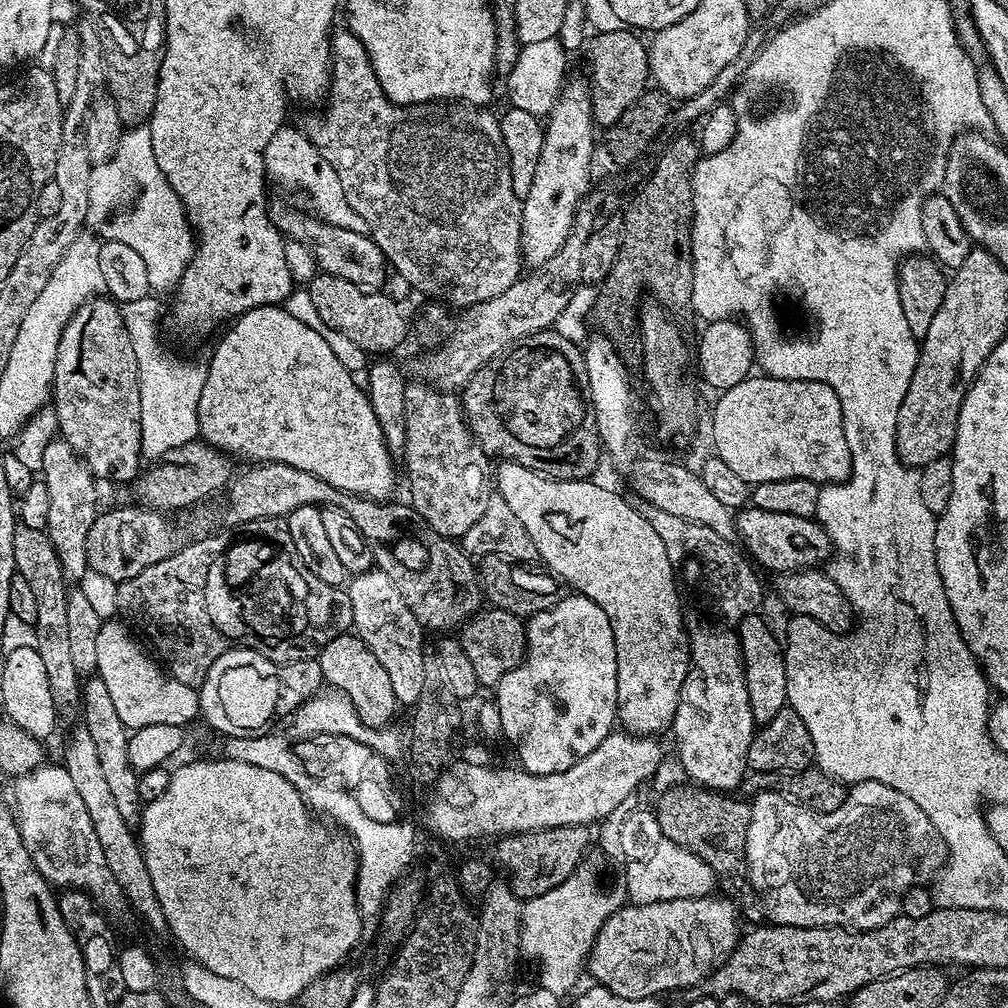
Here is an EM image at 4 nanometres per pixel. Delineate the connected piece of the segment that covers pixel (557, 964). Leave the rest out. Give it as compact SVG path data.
M581 866L562 885L521 905L520 949L539 963L539 987L562 998L575 986L601 926L627 901L626 887L616 884L612 889L601 888L595 870Z

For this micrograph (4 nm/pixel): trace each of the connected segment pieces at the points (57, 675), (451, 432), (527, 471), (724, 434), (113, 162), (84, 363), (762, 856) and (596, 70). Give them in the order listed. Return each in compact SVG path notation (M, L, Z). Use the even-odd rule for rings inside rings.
M24 524L17 526L14 530L14 562L17 573L22 578L26 578L26 583L34 590L38 602L38 618L34 625L37 634L36 650L46 670L54 706L61 717L72 716L75 712L77 715L81 711L82 676L74 670L74 662L70 658L70 637L66 626L66 602L68 601L66 581L60 569L60 559L48 540L47 531L31 529Z
M419 382L409 383L406 394L406 442L402 460L408 470L408 492L412 509L424 521L441 533L452 538L462 538L478 518L486 511L490 495L490 456L482 450L476 436L468 428L464 417L464 405L456 392L445 392L435 384Z
M515 459L508 460L494 472L494 488L514 510L514 518L526 526L530 542L538 550L543 567L555 574L569 589L602 606L614 630L618 654L618 706L616 714L623 731L633 736L655 737L668 732L680 701L680 684L690 663L686 615L680 609L680 592L676 589L676 572L672 569L670 550L658 538L654 526L642 518L639 507L627 504L616 492L595 484L595 479L558 480L535 472Z
M763 374L749 375L748 379L732 384L723 389L716 400L716 409L712 412L712 444L714 455L726 462L730 470L734 470L749 486L755 486L762 482L778 482L782 478L806 478L818 485L841 484L852 473L852 459L850 458L850 446L846 446L846 430L842 422L842 402L838 402L838 394L826 382L817 380L783 380Z
M147 123L125 127L114 158L110 158L105 164L92 165L90 202L86 206L86 218L87 227L101 241L123 242L141 256L142 263L146 266L148 287L153 293L164 292L171 284L173 287L196 253L197 233L188 220L188 213L184 211L182 197L174 194L166 174L162 174L158 166L158 158L154 158L154 142L150 138Z
M106 296L92 297L71 316L59 339L52 391L59 435L70 442L97 481L104 482L107 476L112 480L135 481L136 471L142 465L140 371L129 331L125 328L123 311L114 300Z
M862 782L858 785L860 792L860 812L813 812L794 800L789 800L780 792L759 792L751 797L750 830L746 830L746 858L748 859L748 876L752 880L752 889L758 893L767 919L773 924L785 924L795 928L846 928L858 932L874 932L886 922L901 915L904 907L904 896L910 889L927 885L939 873L946 863L946 849L937 828L930 818L918 806L918 802L910 802L906 794L898 794L890 786L882 782Z
M615 26L609 32L600 32L586 44L588 52L588 72L586 79L592 92L592 118L601 129L611 128L634 102L649 87L648 44L640 41L635 31L624 26Z

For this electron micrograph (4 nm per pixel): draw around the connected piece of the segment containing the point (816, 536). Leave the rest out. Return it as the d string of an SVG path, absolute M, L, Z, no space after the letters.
M751 506L739 509L735 518L737 537L741 541L744 539L743 551L757 565L760 563L762 567L769 568L772 574L816 568L829 559L832 543L823 526L813 518L794 518L794 514L774 514L774 510Z

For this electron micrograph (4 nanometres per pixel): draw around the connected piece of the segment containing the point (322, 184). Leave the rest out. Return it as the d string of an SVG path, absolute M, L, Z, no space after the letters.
M291 126L279 128L266 142L264 147L264 171L269 177L272 176L280 184L285 184L288 188L297 188L300 192L308 195L308 200L312 203L311 211L327 224L342 226L342 230L354 230L354 234L369 234L366 226L366 218L346 202L346 194L342 190L342 182L338 182L338 174L322 154L318 154L318 146L310 142L310 138L300 129Z

